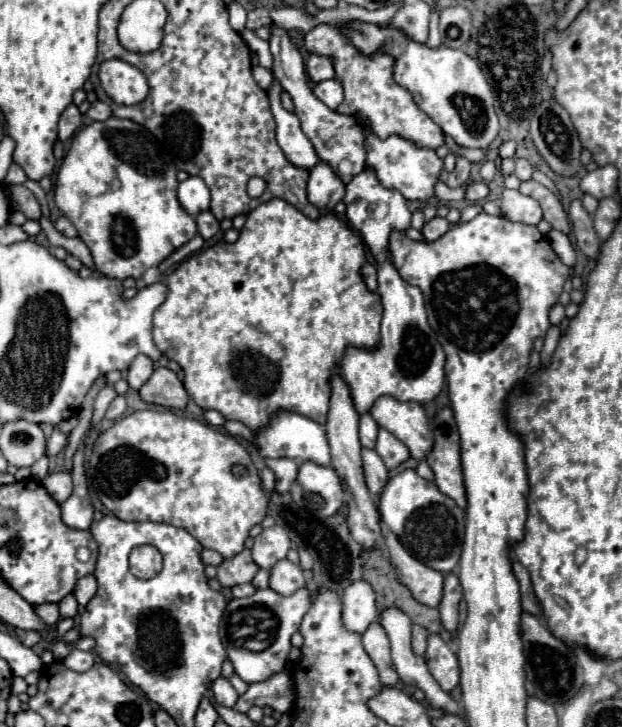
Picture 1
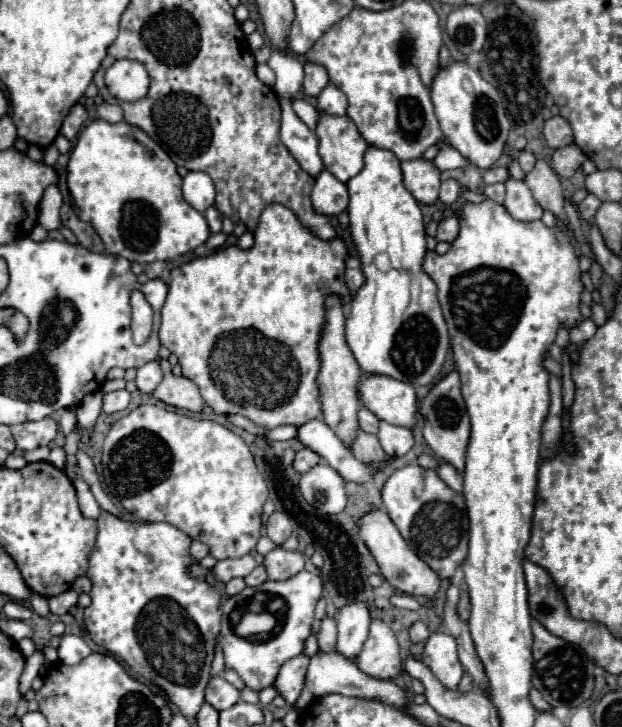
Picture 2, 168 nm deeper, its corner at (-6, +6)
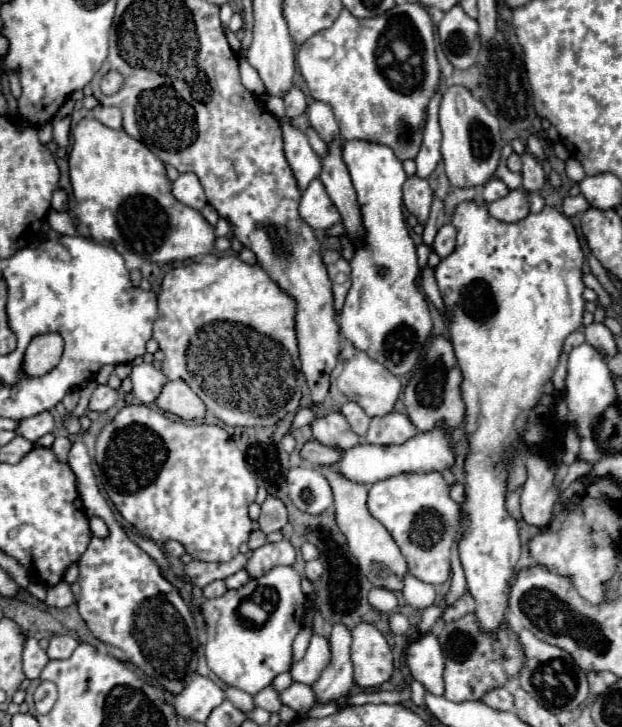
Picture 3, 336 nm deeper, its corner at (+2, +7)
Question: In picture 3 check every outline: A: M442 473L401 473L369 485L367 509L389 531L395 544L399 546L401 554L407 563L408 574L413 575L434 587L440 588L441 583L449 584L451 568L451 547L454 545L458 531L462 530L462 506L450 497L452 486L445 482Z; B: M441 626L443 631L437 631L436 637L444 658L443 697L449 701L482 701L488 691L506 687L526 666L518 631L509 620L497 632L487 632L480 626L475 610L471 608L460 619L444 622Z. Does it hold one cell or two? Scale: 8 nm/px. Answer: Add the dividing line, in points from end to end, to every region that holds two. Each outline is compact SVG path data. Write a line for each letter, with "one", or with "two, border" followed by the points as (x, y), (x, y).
A: one
B: one

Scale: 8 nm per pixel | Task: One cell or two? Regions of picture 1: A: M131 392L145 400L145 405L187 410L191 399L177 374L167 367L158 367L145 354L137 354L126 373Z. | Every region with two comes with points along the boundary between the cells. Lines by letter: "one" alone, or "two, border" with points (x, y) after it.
A: two, border (157, 366), (147, 381), (135, 392)

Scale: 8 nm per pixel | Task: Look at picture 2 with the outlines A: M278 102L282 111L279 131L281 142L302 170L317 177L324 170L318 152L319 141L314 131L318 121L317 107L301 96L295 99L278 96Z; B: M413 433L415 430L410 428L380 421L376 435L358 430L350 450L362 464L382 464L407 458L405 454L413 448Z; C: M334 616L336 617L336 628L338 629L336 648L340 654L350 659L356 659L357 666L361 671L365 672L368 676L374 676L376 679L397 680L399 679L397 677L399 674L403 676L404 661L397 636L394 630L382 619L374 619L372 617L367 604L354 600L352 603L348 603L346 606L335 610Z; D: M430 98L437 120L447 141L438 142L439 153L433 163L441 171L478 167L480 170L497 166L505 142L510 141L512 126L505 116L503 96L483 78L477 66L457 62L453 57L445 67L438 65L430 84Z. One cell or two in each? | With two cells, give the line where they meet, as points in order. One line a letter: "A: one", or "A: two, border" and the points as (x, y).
A: two, border (292, 99), (292, 109), (313, 131)
B: two, border (376, 434), (379, 445), (389, 460)
C: two, border (373, 618), (369, 624), (368, 634), (356, 658)
D: two, border (447, 140), (460, 153), (472, 166)

